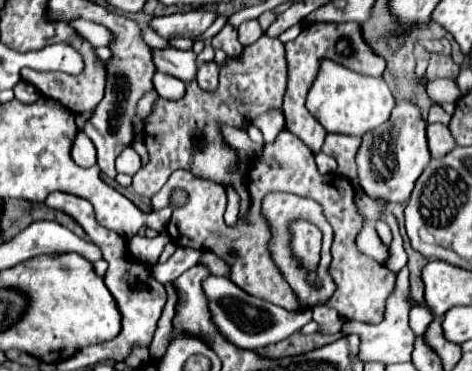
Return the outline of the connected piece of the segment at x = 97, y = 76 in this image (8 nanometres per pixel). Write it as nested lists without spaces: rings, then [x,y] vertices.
[[[79,38],[79,54],[87,60],[87,68],[83,68],[83,72],[79,72],[79,74],[69,76],[69,74],[63,74],[63,72],[35,72],[35,70],[29,70],[29,68],[23,68],[23,80],[33,84],[43,96],[63,102],[75,114],[89,112],[103,98],[103,78],[105,78],[103,62],[95,56],[93,46],[83,38]]]

